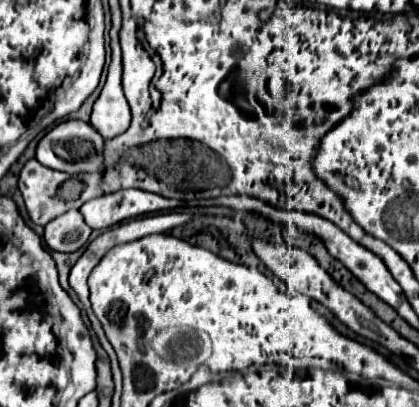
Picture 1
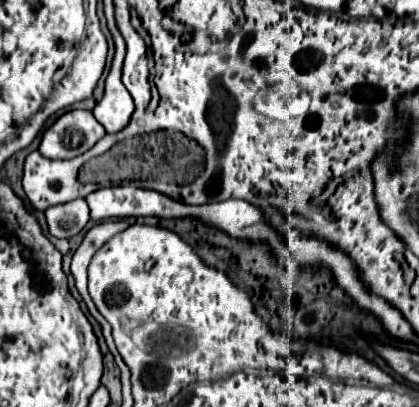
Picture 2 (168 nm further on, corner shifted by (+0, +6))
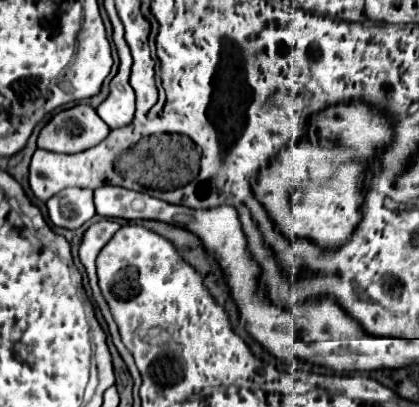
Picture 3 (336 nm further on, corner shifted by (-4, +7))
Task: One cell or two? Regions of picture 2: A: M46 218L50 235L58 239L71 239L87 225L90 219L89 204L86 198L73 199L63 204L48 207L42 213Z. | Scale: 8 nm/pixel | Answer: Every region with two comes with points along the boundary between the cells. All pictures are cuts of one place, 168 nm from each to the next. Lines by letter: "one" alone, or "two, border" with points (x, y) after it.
A: one

